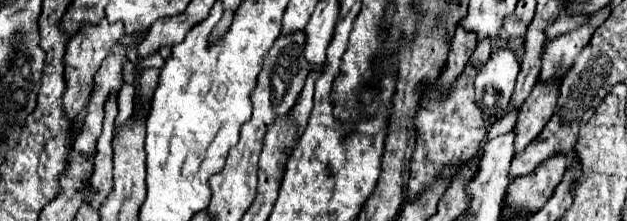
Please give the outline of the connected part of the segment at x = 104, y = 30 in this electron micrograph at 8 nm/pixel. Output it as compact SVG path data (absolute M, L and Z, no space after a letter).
M99 21L99 23L85 23L81 25L81 29L77 31L77 35L73 35L67 43L67 53L65 53L65 81L67 81L67 87L65 87L65 95L63 95L63 103L65 103L65 111L67 111L67 117L71 121L79 119L85 105L87 105L87 99L95 87L95 73L99 71L103 59L111 53L113 45L119 43L119 39L125 35L125 29L121 23L109 23L109 21Z

